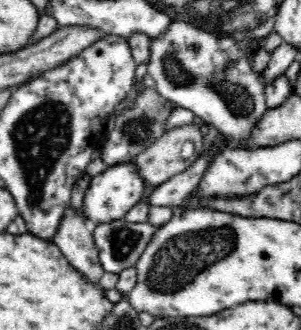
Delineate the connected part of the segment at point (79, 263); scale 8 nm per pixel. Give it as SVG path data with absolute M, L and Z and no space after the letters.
M69 208L63 216L53 243L61 250L66 260L90 283L99 283L105 272L101 265L93 232L92 221L85 220L79 211Z

